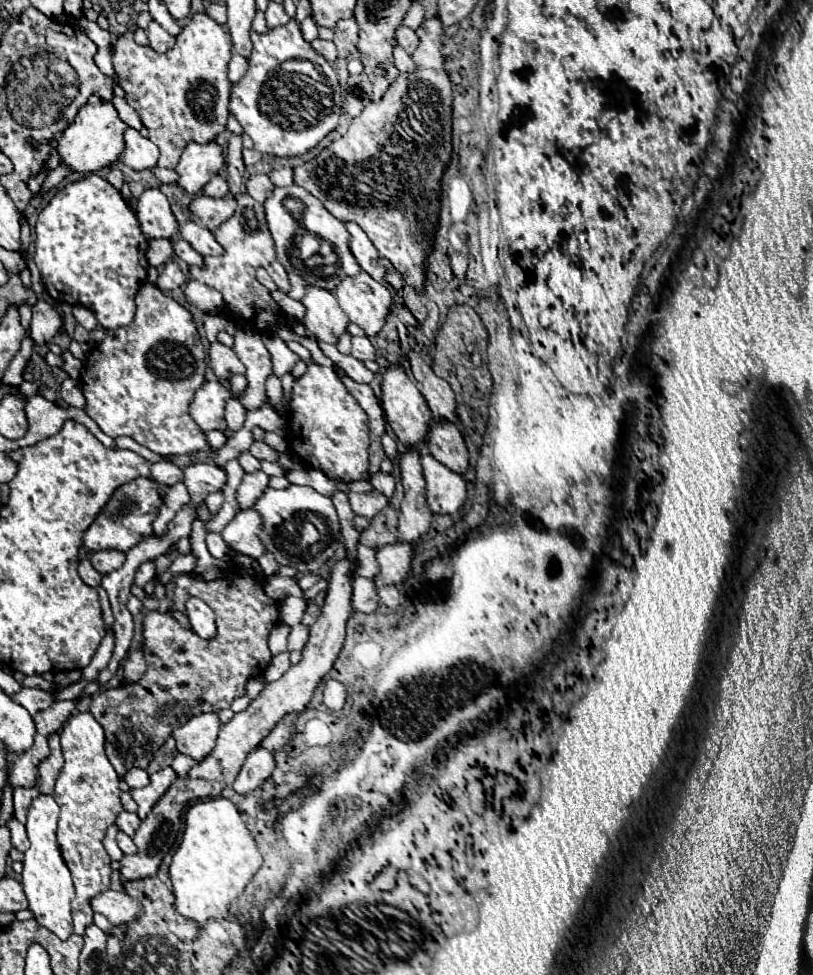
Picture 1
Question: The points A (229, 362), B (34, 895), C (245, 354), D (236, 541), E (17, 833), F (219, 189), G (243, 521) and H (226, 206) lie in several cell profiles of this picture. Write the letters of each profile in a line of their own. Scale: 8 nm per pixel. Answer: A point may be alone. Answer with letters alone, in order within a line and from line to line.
A
B
C
D G
E
F
H

